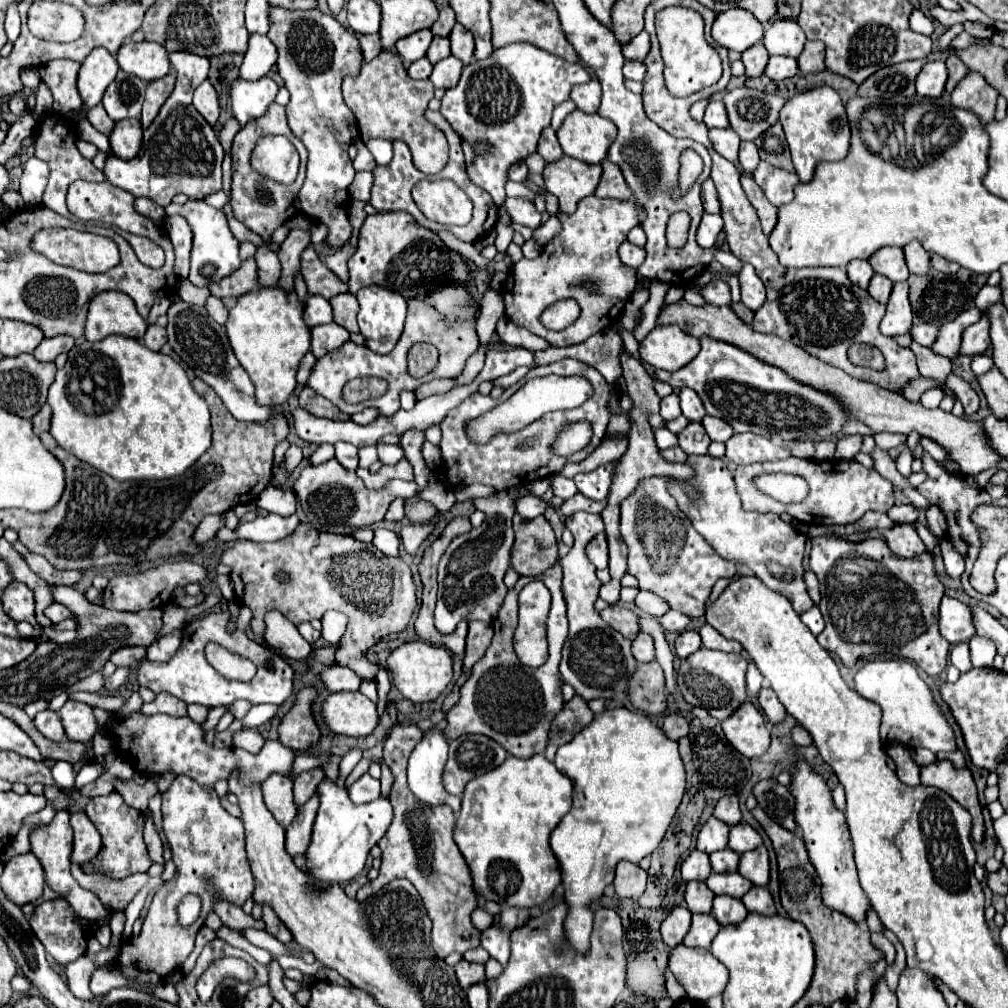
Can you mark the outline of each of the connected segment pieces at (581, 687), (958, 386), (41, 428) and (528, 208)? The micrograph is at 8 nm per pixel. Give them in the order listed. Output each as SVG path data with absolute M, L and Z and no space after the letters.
M575 512L573 516L565 518L567 528L573 532L575 544L567 556L560 558L563 566L563 592L567 602L567 618L569 618L569 636L563 648L561 660L561 676L567 684L571 684L583 700L603 698L611 700L619 694L627 694L627 678L633 676L637 668L637 660L631 656L631 642L625 640L619 632L595 632L595 630L609 630L609 624L599 616L595 610L595 600L599 596L601 582L595 576L595 566L589 562L585 554L585 546L603 532L603 520L599 514L589 512Z
M951 374L951 376L947 378L947 386L949 386L949 388L957 394L957 398L961 400L964 413L967 416L971 416L971 414L977 412L977 408L979 408L979 396L975 394L975 390L973 390L961 376Z
M45 404L43 408L41 408L41 412L37 412L37 416L33 416L31 418L31 422L33 422L33 432L39 436L41 432L47 432L49 430L49 422L51 422L51 408L49 408L49 404Z
M507 198L505 200L505 210L509 214L509 218L521 226L527 226L531 230L541 226L541 214L535 210L531 200L525 198Z

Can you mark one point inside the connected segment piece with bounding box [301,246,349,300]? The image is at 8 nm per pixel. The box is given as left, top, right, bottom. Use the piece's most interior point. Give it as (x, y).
(320, 280)

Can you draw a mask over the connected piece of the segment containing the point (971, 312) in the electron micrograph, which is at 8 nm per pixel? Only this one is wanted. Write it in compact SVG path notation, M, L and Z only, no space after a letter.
M969 308L965 312L961 312L961 316L957 316L955 320L951 322L945 322L941 328L939 328L939 334L931 346L931 350L935 354L941 354L941 356L947 356L951 360L955 360L959 356L959 338L963 334L963 330L971 324L975 324L977 320L981 318L981 312L977 308Z

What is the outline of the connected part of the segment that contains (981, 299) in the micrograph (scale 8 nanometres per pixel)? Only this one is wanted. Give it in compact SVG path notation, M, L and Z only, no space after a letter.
M985 284L981 290L979 290L979 294L975 296L975 306L981 310L981 312L985 312L991 304L995 304L995 302L1001 302L1001 290L997 290L997 286L989 286L989 284Z

